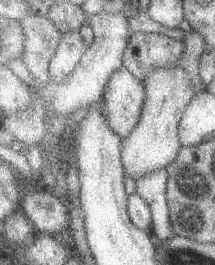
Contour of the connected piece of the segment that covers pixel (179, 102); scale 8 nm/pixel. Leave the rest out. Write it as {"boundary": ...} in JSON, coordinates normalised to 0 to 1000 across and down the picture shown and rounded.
{"boundary":[[[833,230],[805,260],[740,260],[693,275],[702,298],[684,298],[684,389],[665,411],[665,449],[637,494],[619,494],[591,525],[577,525],[572,592],[586,645],[628,675],[656,675],[684,653],[721,653],[740,638],[781,638],[833,600],[833,577],[851,562],[842,525],[842,464],[860,442],[870,408],[916,366],[907,321],[888,313],[879,275],[851,253],[851,230]]]}

